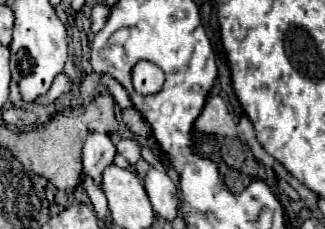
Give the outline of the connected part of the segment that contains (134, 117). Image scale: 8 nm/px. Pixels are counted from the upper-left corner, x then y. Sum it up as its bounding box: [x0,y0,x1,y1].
[122,108,150,138]

